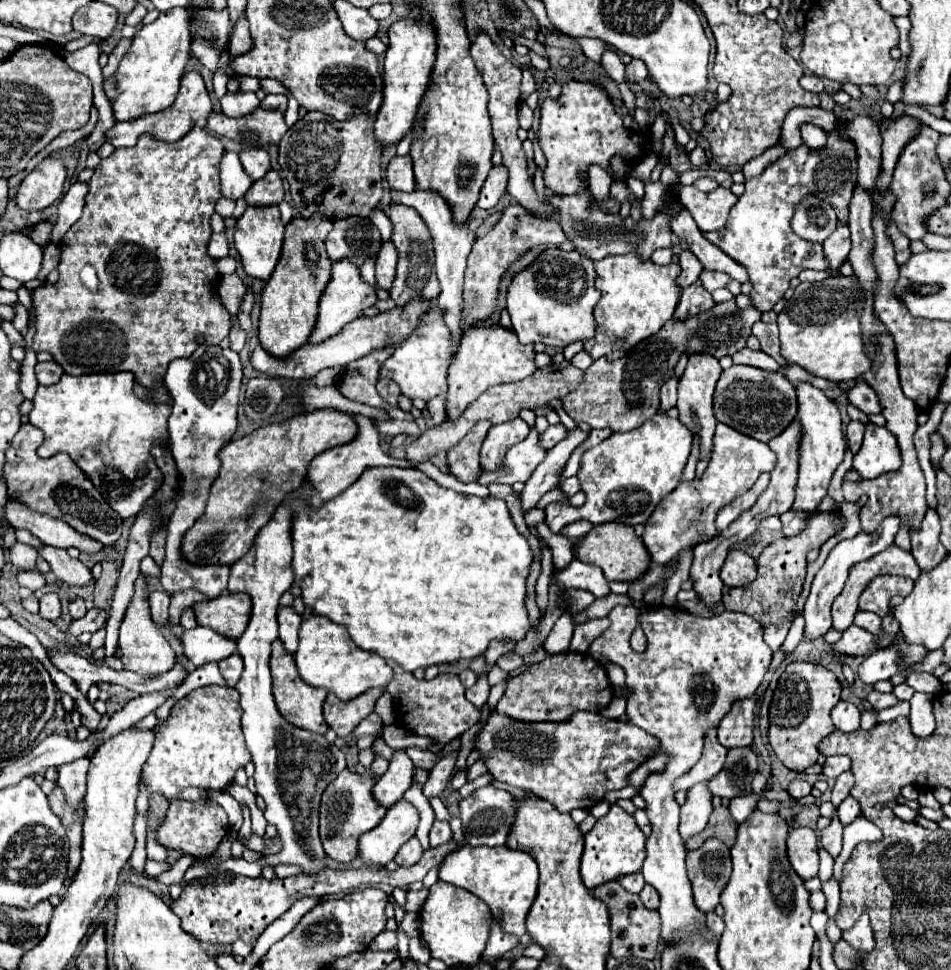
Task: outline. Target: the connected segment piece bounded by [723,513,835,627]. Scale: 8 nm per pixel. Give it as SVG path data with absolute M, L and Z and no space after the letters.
M817 513L803 533L795 537L781 537L779 541L767 545L757 559L757 579L747 587L731 587L723 593L725 609L751 615L763 627L779 625L785 619L789 619L805 581L807 553L811 549L819 549L835 533L835 527L831 521L833 521L831 513Z

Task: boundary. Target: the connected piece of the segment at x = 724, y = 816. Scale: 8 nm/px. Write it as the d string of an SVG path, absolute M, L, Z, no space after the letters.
M719 807L711 813L711 819L709 819L709 825L705 827L705 831L701 835L697 835L695 839L687 841L687 849L697 849L699 845L703 845L711 837L717 837L727 847L731 847L735 843L735 827L737 827L737 821L731 817L729 809Z

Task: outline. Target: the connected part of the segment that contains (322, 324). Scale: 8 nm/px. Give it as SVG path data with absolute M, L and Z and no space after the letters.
M343 257L339 261L333 263L333 273L331 273L331 281L327 285L327 289L323 291L323 297L321 297L321 303L319 303L319 319L317 319L317 327L315 331L311 333L311 343L319 343L321 339L327 339L331 335L337 335L349 321L357 319L361 311L365 311L367 307L375 305L377 303L377 287L367 283L363 277L361 277L361 271L359 267L349 259L349 257Z

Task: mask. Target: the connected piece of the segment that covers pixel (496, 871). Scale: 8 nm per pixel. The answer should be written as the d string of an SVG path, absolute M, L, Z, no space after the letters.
M465 845L443 859L443 863L439 865L439 879L463 887L477 895L481 901L485 901L503 933L515 937L525 935L525 915L535 899L539 879L537 863L525 851L513 851L507 845Z

